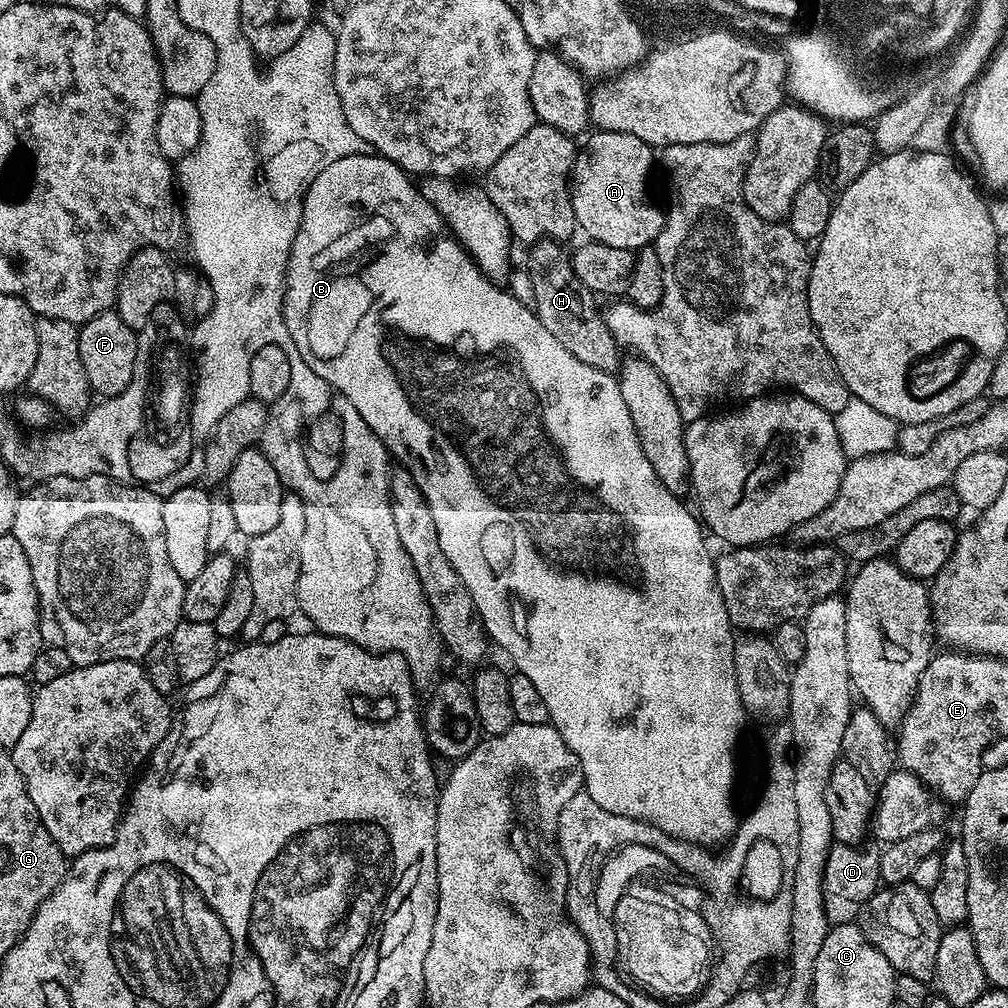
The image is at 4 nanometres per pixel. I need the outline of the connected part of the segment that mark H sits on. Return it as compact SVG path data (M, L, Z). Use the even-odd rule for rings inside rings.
M540 240L527 251L526 267L535 300L533 311L540 324L546 326L546 330L550 330L550 334L554 334L554 338L558 338L578 362L586 362L586 366L594 366L594 370L615 373L622 363L622 349L604 321L601 309L596 309L597 297L578 282L569 249L564 248L567 247L559 240Z

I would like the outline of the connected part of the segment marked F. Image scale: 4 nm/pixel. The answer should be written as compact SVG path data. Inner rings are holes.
M115 310L100 312L85 324L79 325L78 354L82 354L82 366L86 366L86 378L97 397L116 396L128 392L133 387L137 375L136 358L138 355L137 333Z

